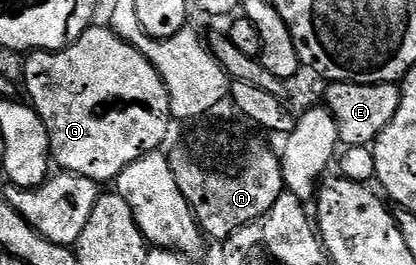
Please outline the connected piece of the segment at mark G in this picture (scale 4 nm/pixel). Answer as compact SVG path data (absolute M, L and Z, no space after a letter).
M92 25L71 46L61 51L33 51L26 59L27 64L23 67L26 98L49 133L51 157L56 168L106 185L118 179L133 161L164 146L167 130L173 126L167 86L153 64L136 47L120 39L110 26Z

